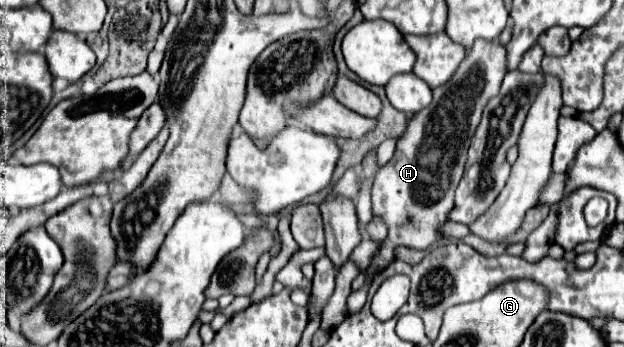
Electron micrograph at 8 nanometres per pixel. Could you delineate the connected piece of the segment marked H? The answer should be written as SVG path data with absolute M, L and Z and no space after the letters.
M476 40L476 44L472 44L472 48L468 50L460 68L456 70L456 76L452 76L452 80L448 80L448 84L442 84L440 88L434 90L434 100L432 100L430 108L424 108L424 112L416 112L412 116L406 132L398 138L396 152L394 152L392 160L384 168L378 170L376 180L374 180L372 210L376 216L384 218L384 222L388 224L388 236L382 242L380 252L372 260L372 266L368 268L368 278L378 268L382 270L394 260L394 248L398 244L408 246L408 248L416 248L416 250L426 250L432 244L438 244L442 240L438 226L446 222L448 212L452 210L454 190L456 190L456 186L462 178L462 172L464 172L470 140L472 140L472 136L480 124L484 104L492 96L498 94L504 74L506 74L506 48L496 40L492 40L492 42Z

